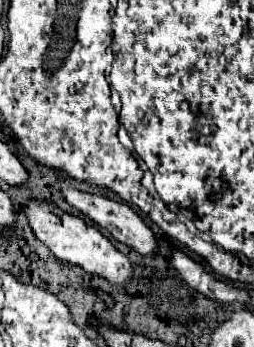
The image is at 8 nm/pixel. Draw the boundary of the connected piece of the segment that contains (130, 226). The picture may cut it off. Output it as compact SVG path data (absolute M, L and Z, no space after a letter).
M67 184L61 186L61 192L65 196L65 200L75 206L79 212L83 212L85 216L89 216L97 226L101 228L107 228L107 232L117 240L117 242L123 242L127 244L129 248L133 248L135 252L143 254L143 256L153 256L157 252L157 240L153 236L153 232L145 226L145 222L141 220L141 216L137 216L137 212L127 206L127 204L119 204L115 200L109 200L109 198L103 198L103 196L97 196L97 194L85 194L85 192L79 192L79 190L73 190L69 188Z

